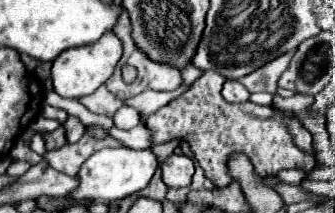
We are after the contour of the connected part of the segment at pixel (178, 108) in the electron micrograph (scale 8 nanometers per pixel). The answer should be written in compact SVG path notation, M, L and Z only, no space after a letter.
M205 71L183 95L149 115L145 127L151 131L153 145L167 143L171 139L185 141L191 147L195 161L205 171L205 177L215 187L227 187L231 183L225 163L235 151L245 153L251 159L255 173L263 179L275 177L281 169L291 167L311 171L315 167L315 153L305 153L295 145L293 135L285 125L285 113L273 105L261 107L251 101L241 105L227 103L221 95L223 79L225 77L217 71Z

